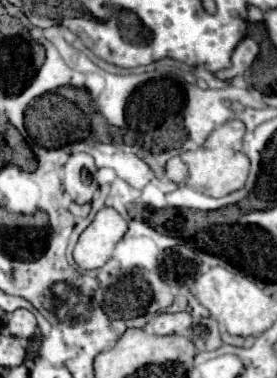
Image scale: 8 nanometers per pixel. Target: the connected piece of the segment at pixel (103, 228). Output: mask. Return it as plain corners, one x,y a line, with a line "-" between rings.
104,207
96,213
94,221
82,231
76,247
74,261
82,269
98,269
102,267
116,247
116,243
124,237
128,225
124,217
112,209

